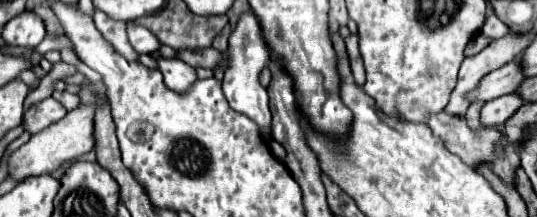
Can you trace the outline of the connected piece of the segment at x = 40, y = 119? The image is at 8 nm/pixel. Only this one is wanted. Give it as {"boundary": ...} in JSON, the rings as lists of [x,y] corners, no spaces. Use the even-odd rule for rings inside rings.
{"boundary":[[[46,98],[38,104],[34,104],[26,114],[24,114],[24,126],[30,134],[36,134],[40,130],[44,130],[46,126],[58,122],[64,118],[64,106],[54,100],[54,98]]]}

